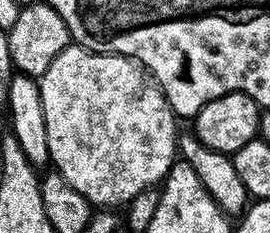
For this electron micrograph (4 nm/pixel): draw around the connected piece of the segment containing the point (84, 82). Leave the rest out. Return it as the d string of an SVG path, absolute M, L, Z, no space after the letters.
M69 45L55 58L53 65L49 65L49 69L45 69L38 84L41 105L45 109L45 129L49 132L50 162L53 164L54 170L58 171L61 177L65 177L65 181L69 181L69 185L73 185L73 189L77 189L77 193L81 193L81 197L85 197L96 208L122 208L130 203L133 197L137 197L137 193L154 188L167 178L169 169L177 162L177 130L175 131L177 116L167 104L163 92L148 78L144 68L135 60L127 59L124 55L102 55L96 51L86 51L84 47L78 45Z

